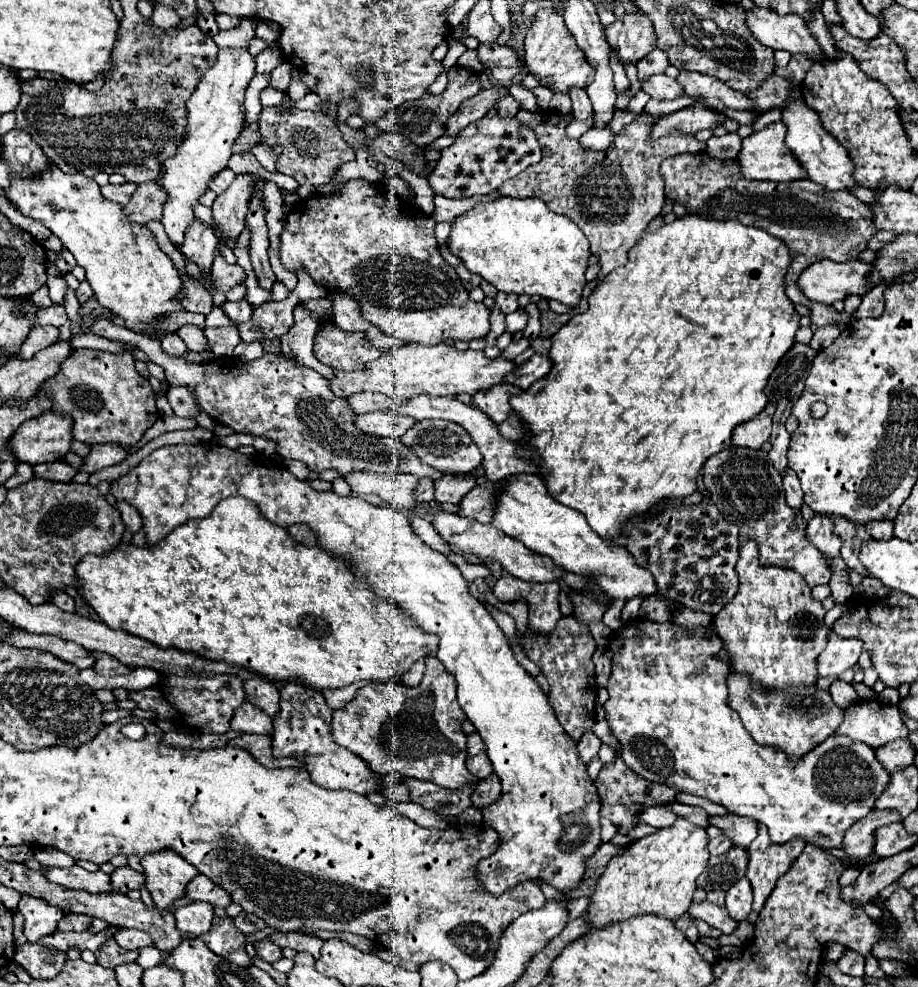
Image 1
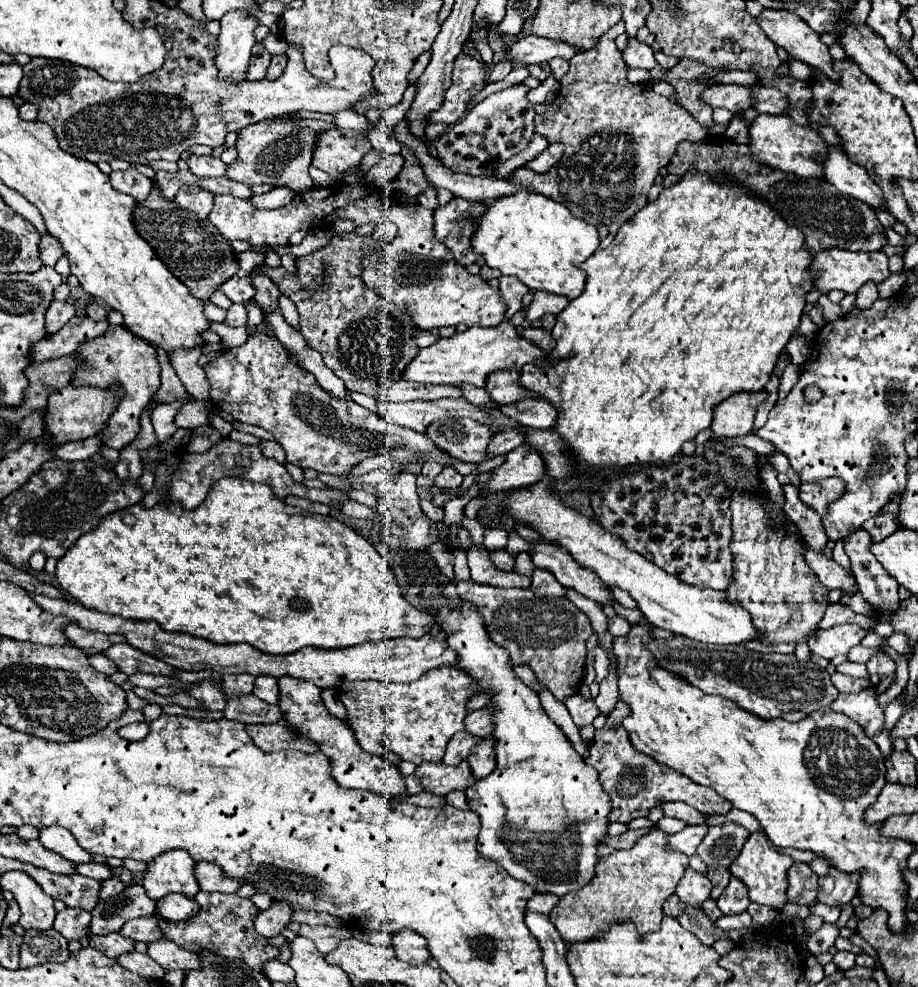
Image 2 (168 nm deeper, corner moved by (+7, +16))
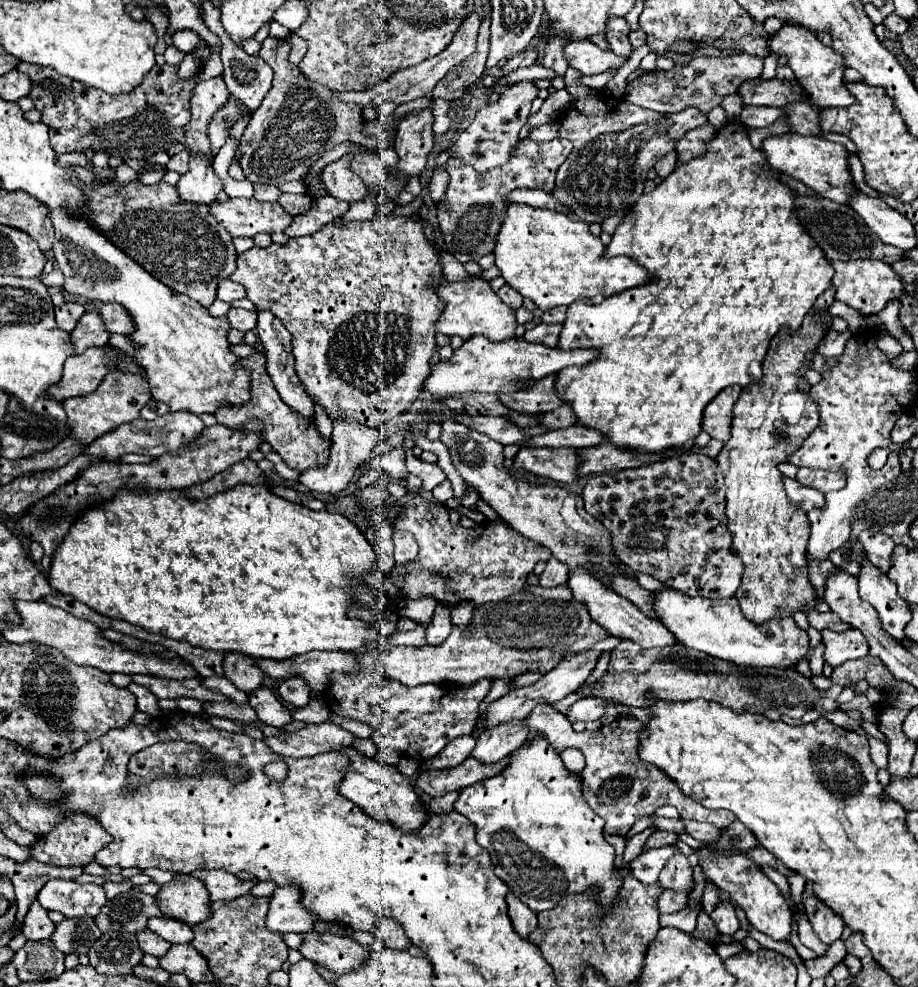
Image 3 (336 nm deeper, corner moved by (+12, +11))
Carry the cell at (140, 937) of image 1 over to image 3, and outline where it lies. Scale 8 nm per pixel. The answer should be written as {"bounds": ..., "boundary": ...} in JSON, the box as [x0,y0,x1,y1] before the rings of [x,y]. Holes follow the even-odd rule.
{"bounds":[136,929,172,957],"boundary":[[[144,929],[144,931],[140,931],[140,933],[136,933],[136,937],[138,937],[138,945],[140,945],[140,949],[144,951],[144,953],[150,953],[150,955],[154,955],[154,957],[164,957],[166,955],[166,951],[172,947],[168,941],[164,941],[162,937],[156,937],[156,933],[152,933],[150,929]]]}

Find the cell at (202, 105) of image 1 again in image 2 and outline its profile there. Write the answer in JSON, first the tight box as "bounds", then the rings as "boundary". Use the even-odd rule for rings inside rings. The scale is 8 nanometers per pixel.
{"bounds":[213,10,257,84],"boundary":[[[243,10],[227,12],[221,18],[221,30],[217,34],[217,54],[213,58],[219,74],[219,80],[227,80],[239,84],[245,80],[245,72],[249,66],[251,48],[255,44],[253,30],[257,20],[247,16]]]}

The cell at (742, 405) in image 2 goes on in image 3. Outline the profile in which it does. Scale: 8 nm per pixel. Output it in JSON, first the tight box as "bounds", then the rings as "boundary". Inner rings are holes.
{"bounds":[702,385,742,441],"boundary":[[[730,385],[728,389],[724,389],[716,395],[716,401],[712,401],[712,405],[706,405],[702,429],[710,437],[728,441],[730,423],[732,423],[732,407],[734,407],[736,399],[740,397],[740,393],[742,393],[740,385]]]}

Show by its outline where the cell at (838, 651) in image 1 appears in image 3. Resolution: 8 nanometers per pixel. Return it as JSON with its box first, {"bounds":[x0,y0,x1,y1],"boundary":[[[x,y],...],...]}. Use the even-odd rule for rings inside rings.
{"bounds":[822,629,868,667],"boundary":[[[846,629],[846,631],[822,631],[822,641],[826,645],[824,649],[824,659],[832,667],[842,665],[844,661],[850,659],[862,659],[868,655],[868,641],[864,635],[856,633],[856,629]]]}

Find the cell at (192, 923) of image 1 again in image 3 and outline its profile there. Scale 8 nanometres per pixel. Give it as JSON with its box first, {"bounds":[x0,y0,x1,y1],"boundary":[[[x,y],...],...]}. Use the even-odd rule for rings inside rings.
{"bounds":[148,917,194,943],"boundary":[[[156,917],[148,921],[148,929],[170,943],[190,943],[194,939],[194,933],[188,925],[180,921],[172,921],[168,917]]]}

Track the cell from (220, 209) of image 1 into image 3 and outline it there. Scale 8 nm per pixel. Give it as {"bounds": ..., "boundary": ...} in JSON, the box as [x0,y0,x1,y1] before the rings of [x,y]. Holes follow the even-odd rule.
{"bounds":[240,37,378,185],"boundary":[[[266,37],[258,53],[274,69],[274,83],[262,105],[250,115],[250,123],[242,135],[240,167],[252,183],[278,185],[284,181],[300,181],[314,161],[342,141],[356,141],[368,149],[378,147],[378,141],[364,133],[362,109],[336,101],[334,91],[324,85],[314,81],[310,85],[302,71],[288,61],[288,53],[290,45],[274,37]]]}

